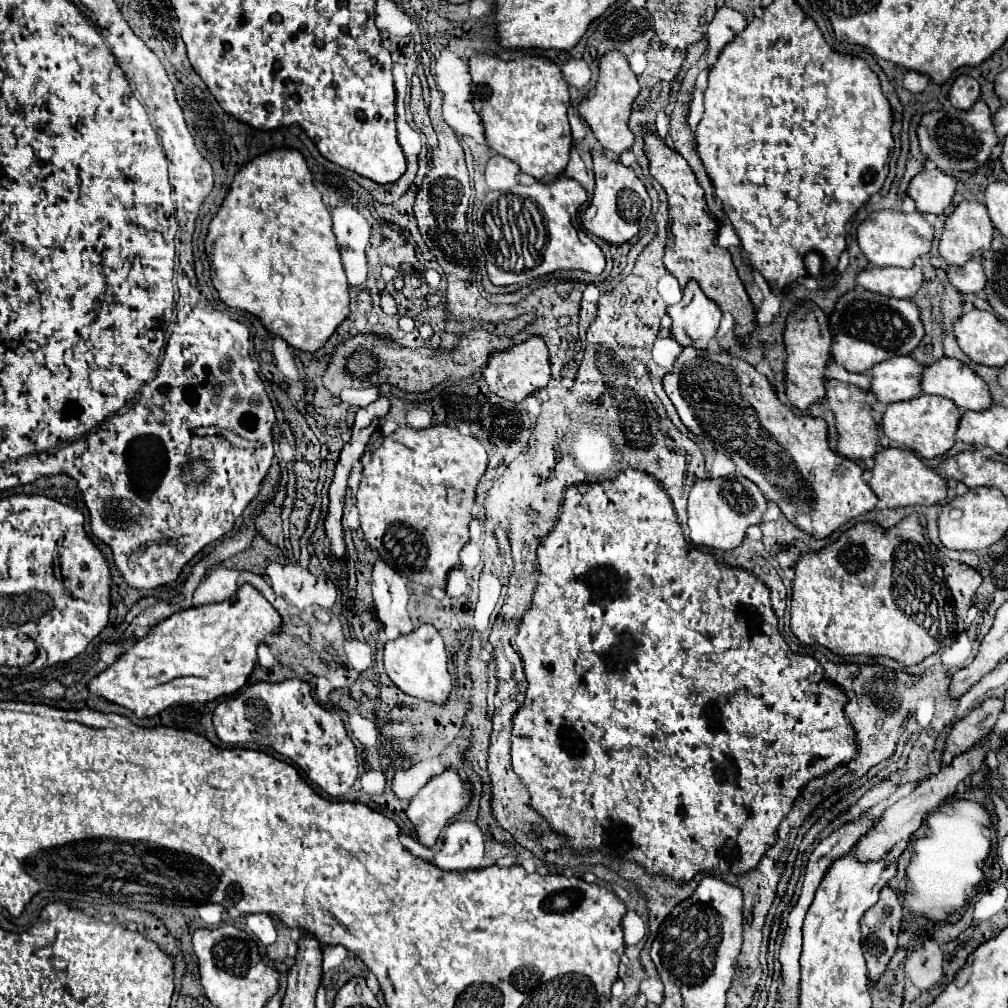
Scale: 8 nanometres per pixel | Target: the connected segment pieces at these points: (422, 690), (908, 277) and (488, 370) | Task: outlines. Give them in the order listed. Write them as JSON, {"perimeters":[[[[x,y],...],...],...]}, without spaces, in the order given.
{"perimeters":[[[[421,625],[419,629],[401,635],[393,641],[385,643],[385,671],[389,679],[405,693],[425,699],[443,703],[451,691],[451,677],[447,673],[447,655],[445,645],[439,631],[433,625]]],[[[917,265],[911,269],[873,267],[857,275],[857,285],[861,289],[873,291],[885,297],[897,297],[897,299],[913,297],[919,291],[921,283],[923,283],[923,275]]],[[[539,335],[529,337],[527,341],[513,345],[509,351],[493,351],[489,353],[489,359],[485,367],[481,367],[481,375],[485,377],[485,383],[489,385],[491,393],[509,399],[509,401],[523,401],[525,395],[535,393],[543,389],[551,377],[549,371],[549,351],[545,345],[545,339]]]]}

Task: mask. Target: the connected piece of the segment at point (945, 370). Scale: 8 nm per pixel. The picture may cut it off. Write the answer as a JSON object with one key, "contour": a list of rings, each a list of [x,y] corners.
{"contour":[[[941,357],[923,369],[921,391],[927,395],[947,397],[959,409],[983,411],[991,407],[991,395],[983,379],[965,363],[951,357]]]}

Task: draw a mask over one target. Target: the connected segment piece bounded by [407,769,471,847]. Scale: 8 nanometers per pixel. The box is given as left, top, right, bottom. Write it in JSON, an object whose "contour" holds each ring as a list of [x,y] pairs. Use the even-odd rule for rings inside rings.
{"contour":[[[445,769],[441,775],[433,777],[431,781],[427,781],[419,793],[411,799],[409,807],[407,807],[407,817],[409,821],[415,825],[417,829],[417,837],[419,837],[419,843],[425,845],[425,847],[433,847],[443,831],[443,827],[461,811],[467,807],[469,803],[469,797],[471,797],[471,791],[469,791],[469,785],[461,781],[461,777],[453,771],[453,769]]]}

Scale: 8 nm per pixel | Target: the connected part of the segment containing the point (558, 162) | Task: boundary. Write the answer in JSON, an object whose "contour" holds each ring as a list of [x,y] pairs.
{"contour":[[[473,55],[469,59],[473,107],[485,127],[487,145],[519,165],[519,169],[535,179],[559,175],[573,143],[567,107],[569,89],[561,69],[541,56],[521,56],[503,61],[497,55]]]}

